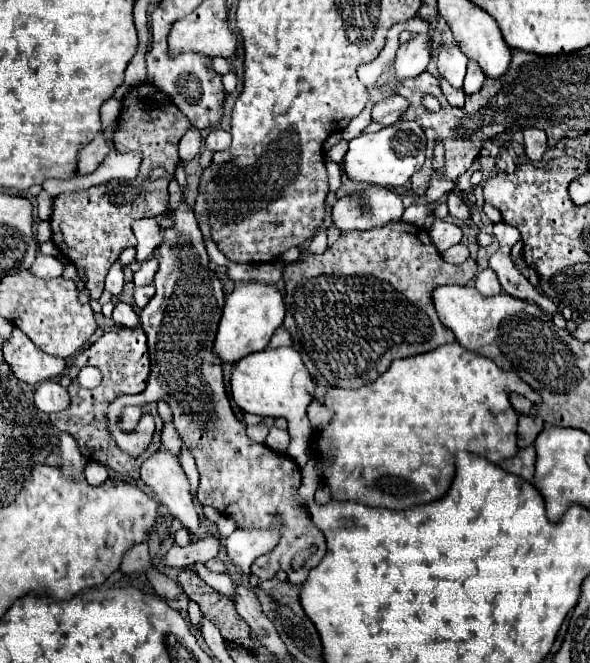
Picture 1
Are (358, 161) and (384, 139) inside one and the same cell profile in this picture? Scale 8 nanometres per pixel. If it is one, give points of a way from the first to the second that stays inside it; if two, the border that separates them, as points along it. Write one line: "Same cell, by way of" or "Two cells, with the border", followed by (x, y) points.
Same cell, by way of (369, 154)

